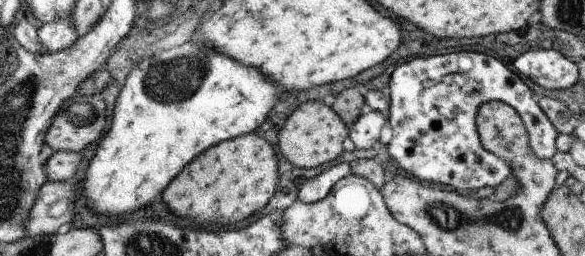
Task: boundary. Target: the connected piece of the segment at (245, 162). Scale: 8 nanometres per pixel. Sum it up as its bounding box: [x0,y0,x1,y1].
[162,132,277,226]

